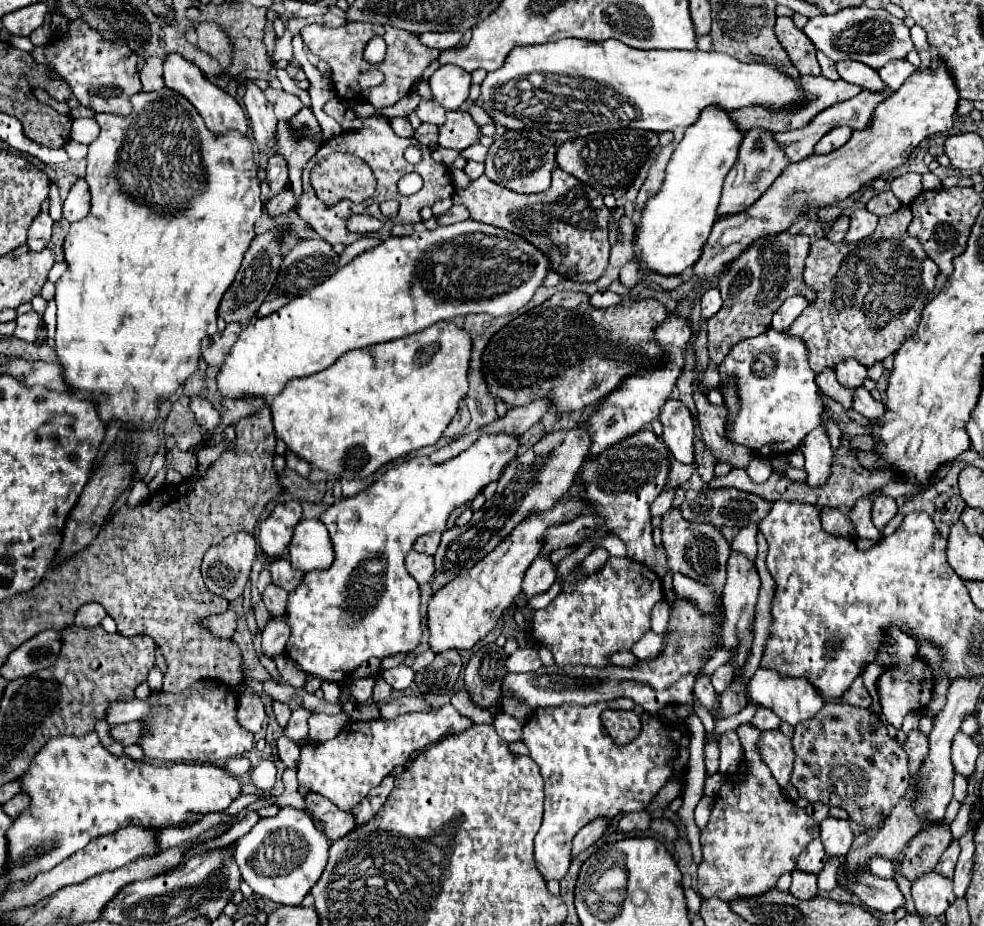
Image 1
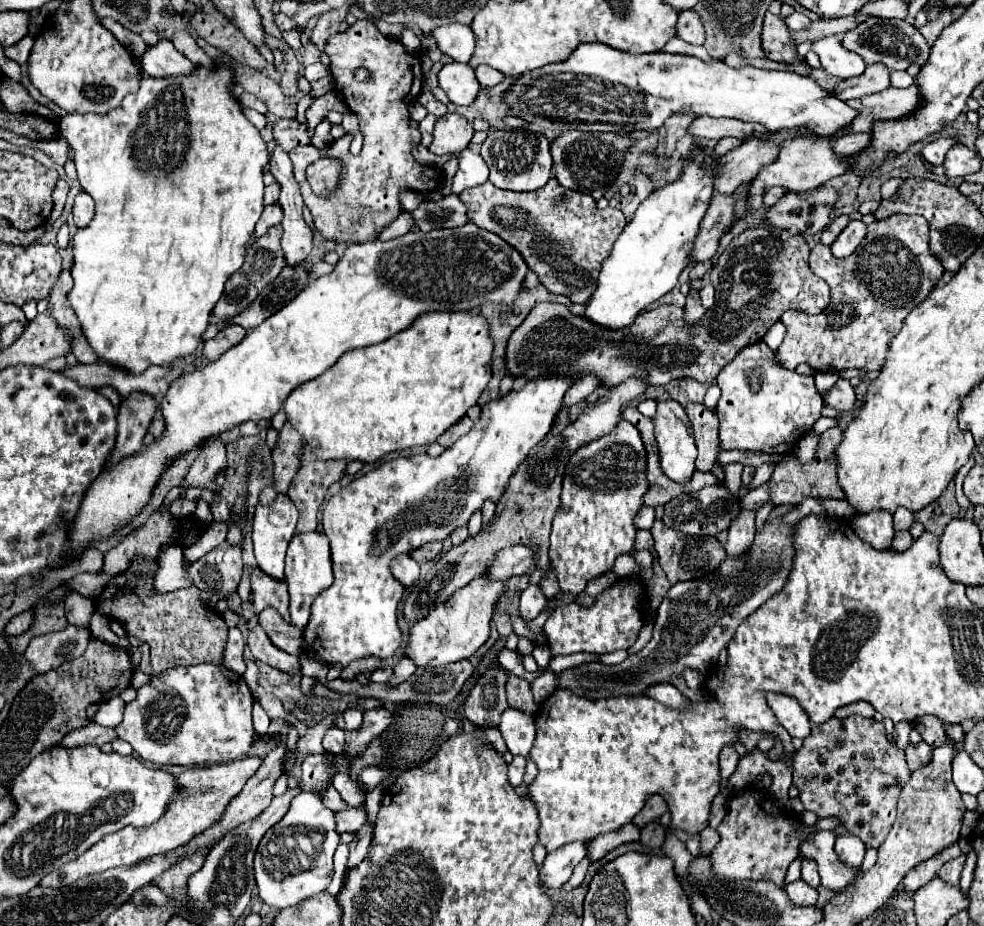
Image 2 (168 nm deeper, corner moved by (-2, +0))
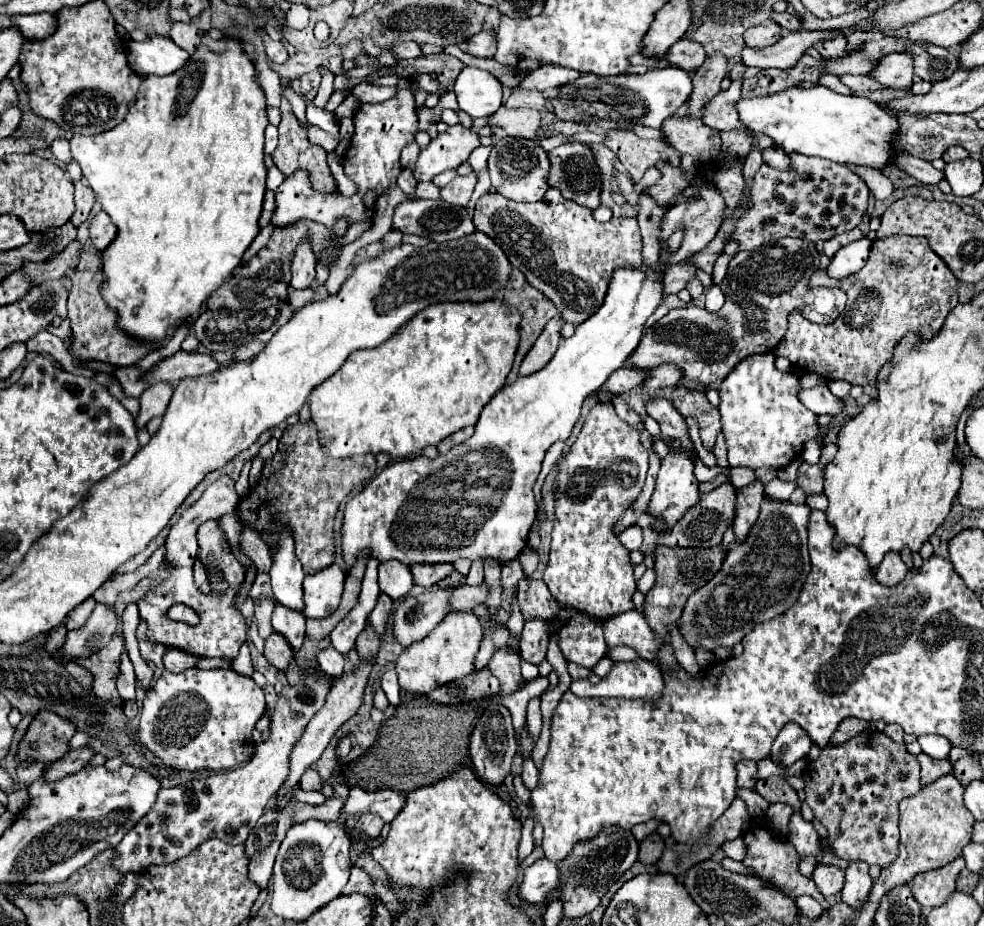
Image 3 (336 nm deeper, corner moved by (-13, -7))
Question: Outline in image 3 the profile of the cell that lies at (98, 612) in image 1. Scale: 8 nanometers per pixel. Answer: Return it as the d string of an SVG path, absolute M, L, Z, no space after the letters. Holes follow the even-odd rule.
M92 597L86 599L84 603L80 603L76 609L72 609L72 611L68 613L68 623L66 623L66 627L68 627L68 629L80 629L80 627L88 621L88 617L92 615L94 607L96 607L96 601L94 601Z

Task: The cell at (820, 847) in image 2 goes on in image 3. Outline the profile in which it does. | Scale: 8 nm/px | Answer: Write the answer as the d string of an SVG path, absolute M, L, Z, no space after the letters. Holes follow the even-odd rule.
M794 813L794 817L790 819L788 825L788 841L796 847L796 851L802 857L822 857L824 849L822 849L822 841L816 833L816 829L812 827L812 823L804 821L800 813Z

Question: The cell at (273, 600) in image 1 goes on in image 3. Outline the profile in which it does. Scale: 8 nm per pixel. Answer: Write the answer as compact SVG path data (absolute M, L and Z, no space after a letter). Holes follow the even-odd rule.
M272 633L266 639L266 649L264 649L264 657L268 659L268 663L280 671L286 671L290 661L294 659L294 649L292 645L280 635L280 633Z

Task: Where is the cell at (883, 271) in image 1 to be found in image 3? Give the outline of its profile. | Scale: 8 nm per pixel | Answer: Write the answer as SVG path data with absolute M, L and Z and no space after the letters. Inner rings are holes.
M892 235L884 239L876 239L870 249L868 263L854 275L844 279L832 279L826 269L818 269L810 285L822 285L822 287L840 287L848 295L848 303L844 313L830 325L816 325L808 323L800 313L792 313L788 317L788 331L780 345L776 347L774 355L786 357L794 367L798 367L802 373L818 373L824 379L844 379L852 385L862 385L864 393L876 395L878 389L878 371L882 369L884 361L892 357L892 349L896 347L896 341L904 337L904 333L912 329L920 329L920 333L928 333L928 329L940 329L944 323L944 317L950 313L952 307L958 305L958 279L948 269L948 265L930 249L928 239L924 237L910 237L910 235Z

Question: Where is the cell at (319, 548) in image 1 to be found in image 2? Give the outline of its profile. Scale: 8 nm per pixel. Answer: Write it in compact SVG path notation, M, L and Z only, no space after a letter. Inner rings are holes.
M307 532L299 534L291 540L287 558L285 558L285 582L289 586L291 596L291 624L297 628L305 628L309 620L309 608L315 602L317 594L321 590L329 588L333 584L333 572L331 572L331 552L329 552L329 540L323 532Z

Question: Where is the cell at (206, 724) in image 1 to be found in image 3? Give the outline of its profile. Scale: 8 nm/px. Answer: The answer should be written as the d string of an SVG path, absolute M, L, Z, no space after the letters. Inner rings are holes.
M194 667L178 675L164 671L144 697L136 737L140 745L144 745L152 755L156 755L168 769L176 771L232 769L246 765L252 759L254 755L252 731L256 721L264 715L264 711L266 711L264 691L252 681L252 677L244 677L232 669L204 671Z

